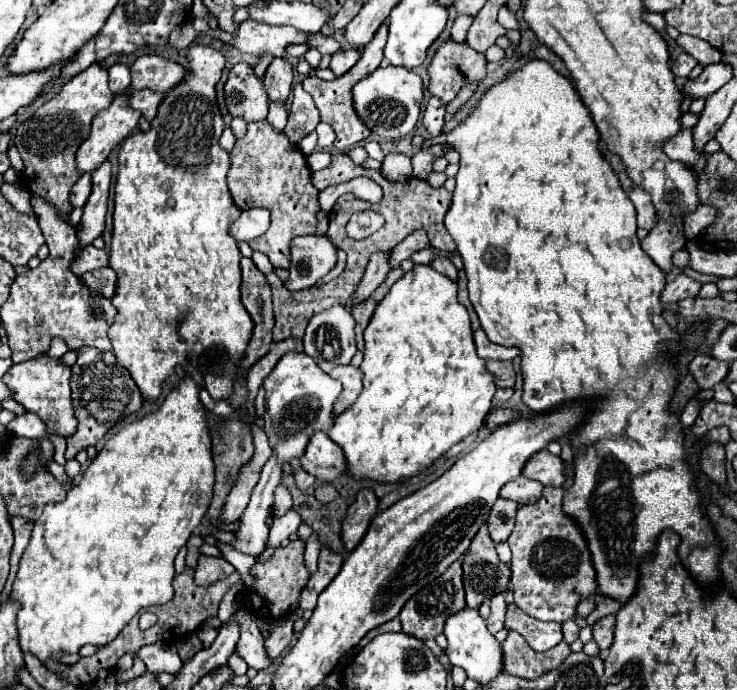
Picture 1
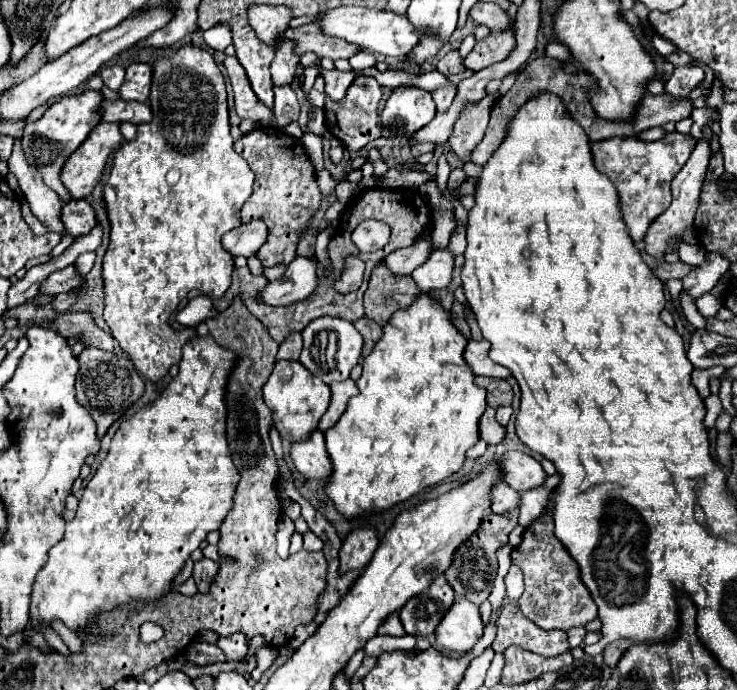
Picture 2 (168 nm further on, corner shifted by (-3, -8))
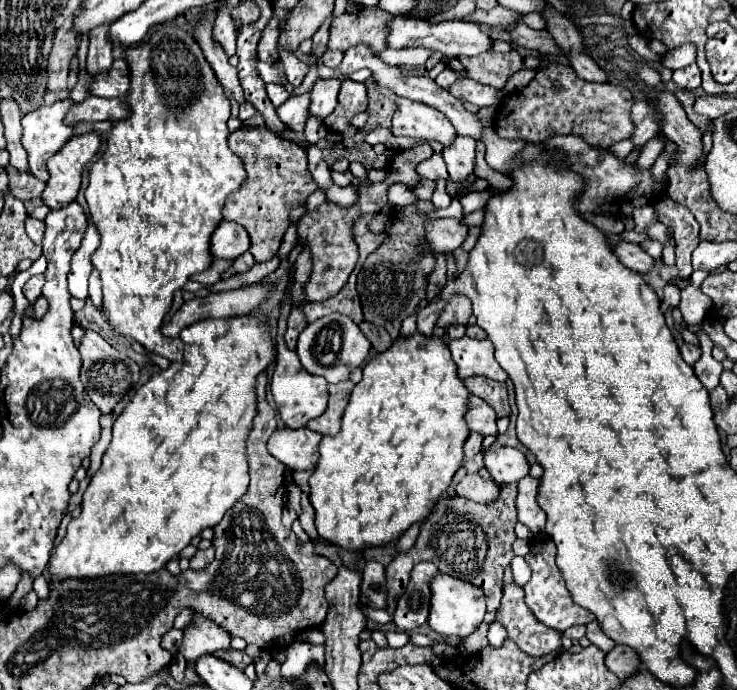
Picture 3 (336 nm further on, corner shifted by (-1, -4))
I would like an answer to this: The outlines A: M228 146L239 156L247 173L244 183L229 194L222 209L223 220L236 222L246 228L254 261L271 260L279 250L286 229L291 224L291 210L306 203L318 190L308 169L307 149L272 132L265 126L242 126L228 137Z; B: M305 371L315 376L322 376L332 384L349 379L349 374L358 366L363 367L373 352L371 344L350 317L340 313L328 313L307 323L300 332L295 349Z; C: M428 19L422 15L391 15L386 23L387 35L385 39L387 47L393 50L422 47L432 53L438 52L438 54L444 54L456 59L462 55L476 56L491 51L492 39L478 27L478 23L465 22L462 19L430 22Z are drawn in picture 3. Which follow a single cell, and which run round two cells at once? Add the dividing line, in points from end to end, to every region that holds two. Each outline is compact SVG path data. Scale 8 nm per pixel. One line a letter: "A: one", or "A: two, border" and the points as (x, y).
A: one
B: one
C: one

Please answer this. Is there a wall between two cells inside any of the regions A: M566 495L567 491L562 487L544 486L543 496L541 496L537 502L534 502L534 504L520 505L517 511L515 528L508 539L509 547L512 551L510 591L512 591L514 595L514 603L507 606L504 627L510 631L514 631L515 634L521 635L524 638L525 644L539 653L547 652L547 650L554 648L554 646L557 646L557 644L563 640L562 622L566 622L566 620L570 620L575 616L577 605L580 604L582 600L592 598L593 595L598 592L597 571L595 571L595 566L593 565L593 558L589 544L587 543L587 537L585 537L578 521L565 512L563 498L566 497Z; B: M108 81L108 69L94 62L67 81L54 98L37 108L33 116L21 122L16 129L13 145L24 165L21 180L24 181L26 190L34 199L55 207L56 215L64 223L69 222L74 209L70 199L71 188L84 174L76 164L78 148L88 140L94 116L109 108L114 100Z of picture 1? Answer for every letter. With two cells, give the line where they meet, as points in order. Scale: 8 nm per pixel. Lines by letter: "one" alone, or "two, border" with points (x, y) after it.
A: two, border (514, 603), (534, 617), (561, 623)
B: one

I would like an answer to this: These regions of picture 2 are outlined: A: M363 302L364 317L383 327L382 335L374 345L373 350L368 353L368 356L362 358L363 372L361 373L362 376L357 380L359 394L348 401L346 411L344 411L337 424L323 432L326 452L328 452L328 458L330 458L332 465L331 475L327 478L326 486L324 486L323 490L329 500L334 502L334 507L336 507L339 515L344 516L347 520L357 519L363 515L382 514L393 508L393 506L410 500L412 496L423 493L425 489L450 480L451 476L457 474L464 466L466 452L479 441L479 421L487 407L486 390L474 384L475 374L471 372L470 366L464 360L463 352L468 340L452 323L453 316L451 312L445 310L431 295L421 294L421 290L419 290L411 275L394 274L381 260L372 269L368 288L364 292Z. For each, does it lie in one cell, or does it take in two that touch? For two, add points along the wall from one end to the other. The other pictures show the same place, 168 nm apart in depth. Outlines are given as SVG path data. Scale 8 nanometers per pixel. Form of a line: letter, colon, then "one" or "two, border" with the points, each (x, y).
A: two, border (420, 293), (410, 305), (402, 310), (397, 310), (383, 327)

